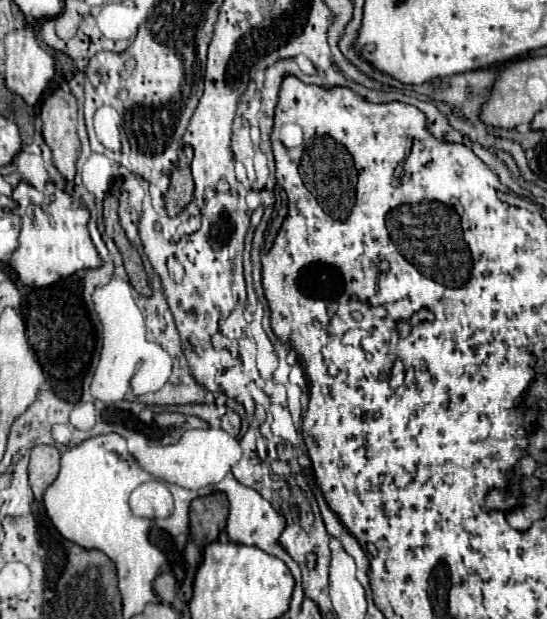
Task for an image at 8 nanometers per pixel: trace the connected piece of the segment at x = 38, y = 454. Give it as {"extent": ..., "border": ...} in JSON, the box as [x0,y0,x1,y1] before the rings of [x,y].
{"extent":[29,446,61,498],"border":[[[35,446],[33,448],[31,462],[29,462],[29,484],[31,484],[33,492],[37,494],[37,498],[39,498],[39,494],[43,494],[47,490],[49,484],[55,482],[55,478],[59,474],[59,458],[61,458],[61,454],[55,446]]]}

